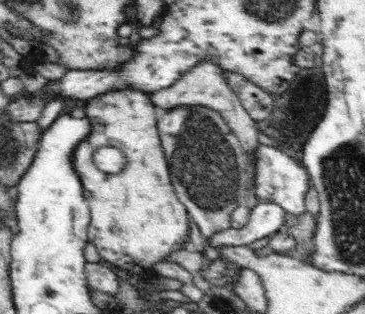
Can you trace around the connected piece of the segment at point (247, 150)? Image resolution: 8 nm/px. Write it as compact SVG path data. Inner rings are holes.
M200 62L196 64L192 70L188 70L180 82L172 84L166 90L154 92L152 94L152 102L156 104L156 108L160 110L174 109L176 106L202 106L210 108L220 113L226 125L230 127L230 131L236 135L238 141L243 146L244 158L246 158L247 168L247 200L246 205L248 208L254 208L259 202L256 193L254 193L254 177L255 177L255 150L258 148L258 130L256 130L257 122L251 118L250 114L242 107L238 96L230 89L227 83L225 73L227 70L222 70L215 62Z

